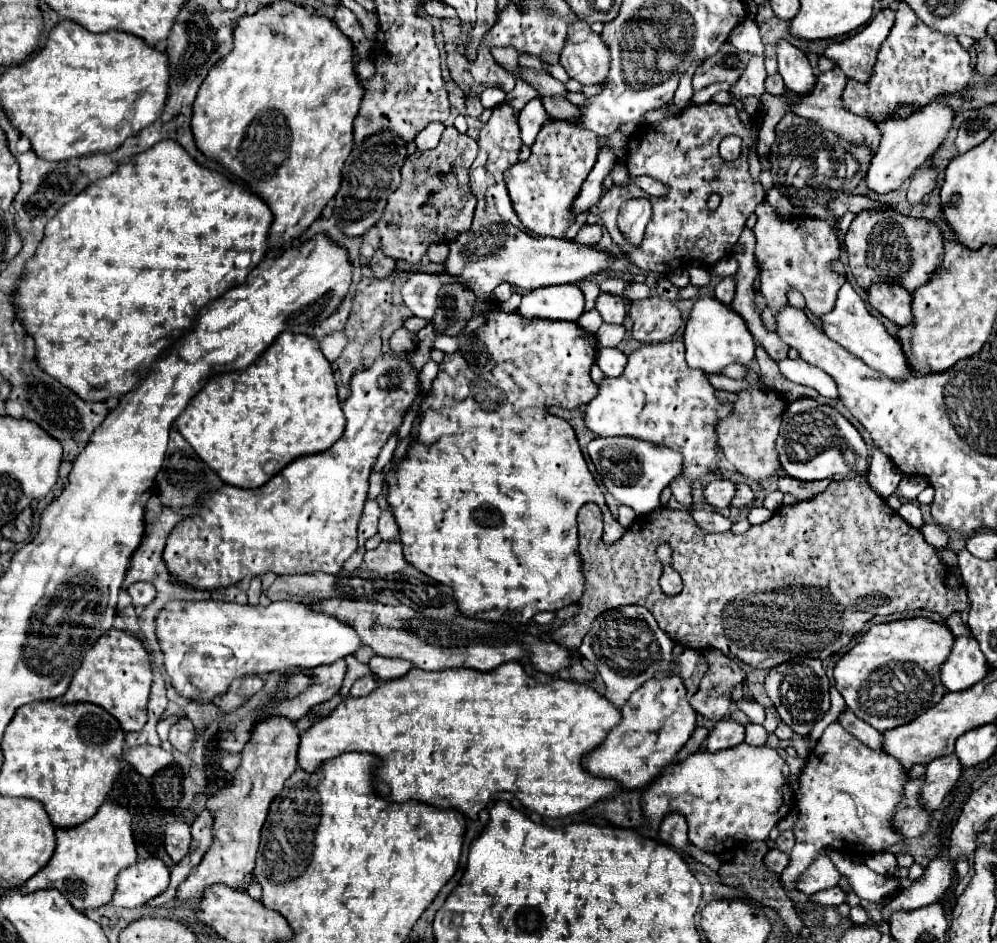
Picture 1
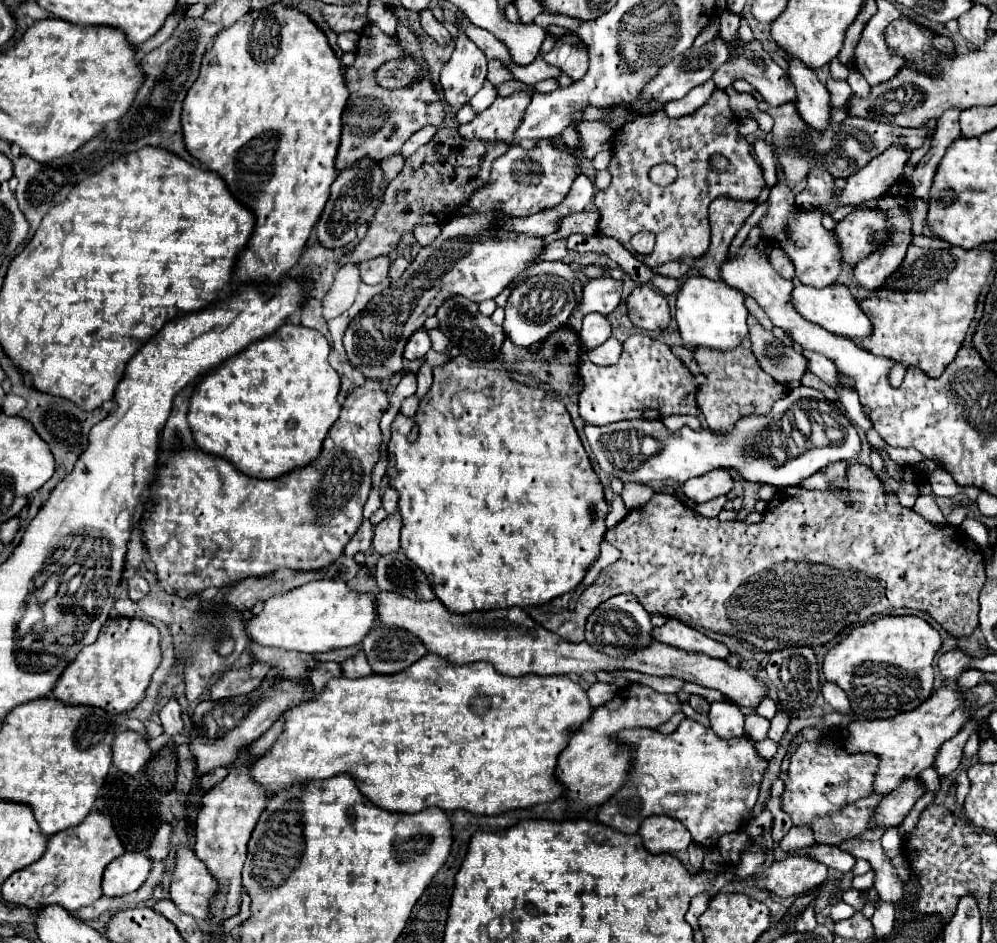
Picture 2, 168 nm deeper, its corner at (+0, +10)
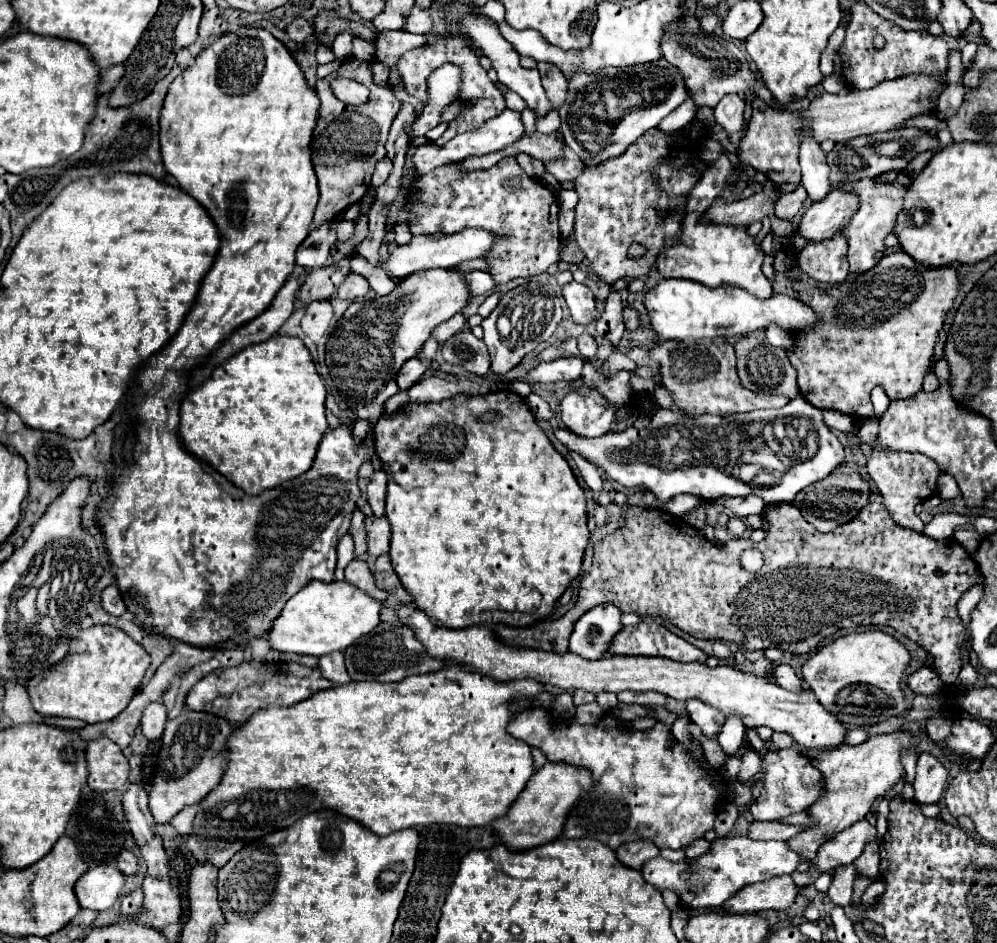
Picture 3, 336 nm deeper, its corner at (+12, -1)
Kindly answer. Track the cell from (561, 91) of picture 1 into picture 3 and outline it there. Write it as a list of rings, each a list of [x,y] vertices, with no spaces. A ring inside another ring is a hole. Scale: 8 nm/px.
[[[414,6],[412,10],[412,16],[408,16],[408,28],[406,32],[412,32],[412,34],[434,34],[434,22],[430,18],[430,12],[428,10],[420,10],[418,6]]]

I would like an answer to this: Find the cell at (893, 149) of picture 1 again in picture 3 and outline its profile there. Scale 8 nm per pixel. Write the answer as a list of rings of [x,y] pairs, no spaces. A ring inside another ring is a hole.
[[[834,188],[824,200],[814,202],[806,210],[806,214],[798,224],[798,232],[806,240],[814,242],[832,238],[848,224],[854,212],[858,212],[858,206],[860,206],[858,194],[844,190],[840,192],[838,188]]]

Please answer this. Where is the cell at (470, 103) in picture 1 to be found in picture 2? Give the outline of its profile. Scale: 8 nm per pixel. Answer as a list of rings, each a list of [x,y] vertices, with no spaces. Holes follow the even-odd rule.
[[[464,35],[456,39],[456,49],[440,71],[444,101],[454,113],[458,113],[482,89],[486,81],[486,63],[484,51],[470,39]]]

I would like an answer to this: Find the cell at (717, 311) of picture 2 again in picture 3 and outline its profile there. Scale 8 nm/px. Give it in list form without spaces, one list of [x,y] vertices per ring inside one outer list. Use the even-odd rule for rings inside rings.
[[[662,280],[646,294],[644,304],[650,312],[652,328],[662,340],[716,340],[746,336],[768,328],[770,324],[776,324],[788,332],[798,332],[820,324],[820,316],[794,296],[774,294],[768,300],[756,300],[754,296],[748,296],[748,292],[740,292],[740,288],[720,288],[720,292],[716,292],[692,280]]]

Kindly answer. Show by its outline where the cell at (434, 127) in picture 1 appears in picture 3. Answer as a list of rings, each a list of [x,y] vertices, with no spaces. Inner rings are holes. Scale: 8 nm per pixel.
[[[382,158],[382,160],[376,164],[374,176],[372,176],[372,186],[384,184],[386,178],[390,176],[390,172],[392,172],[392,160],[390,160],[390,158]]]

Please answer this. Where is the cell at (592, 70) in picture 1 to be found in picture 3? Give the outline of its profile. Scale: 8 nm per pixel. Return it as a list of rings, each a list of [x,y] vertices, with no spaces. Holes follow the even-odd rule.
[[[544,62],[544,68],[540,68],[540,70],[542,70],[542,86],[546,90],[546,96],[552,104],[552,108],[560,108],[568,94],[568,80],[560,72],[560,68],[556,68],[550,62]]]

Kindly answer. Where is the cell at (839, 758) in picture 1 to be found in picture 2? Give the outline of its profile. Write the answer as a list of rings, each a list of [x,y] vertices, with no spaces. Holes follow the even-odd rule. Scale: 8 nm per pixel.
[[[840,739],[834,741],[802,741],[790,757],[788,781],[782,793],[782,811],[786,811],[794,825],[810,825],[812,819],[840,811],[848,803],[868,797],[872,793],[874,773],[878,761],[872,755],[848,755]]]

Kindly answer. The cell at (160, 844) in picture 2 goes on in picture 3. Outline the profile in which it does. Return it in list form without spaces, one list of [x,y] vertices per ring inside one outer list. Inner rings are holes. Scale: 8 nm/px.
[[[124,850],[118,856],[118,870],[124,872],[126,876],[132,876],[138,872],[138,856],[132,850]]]

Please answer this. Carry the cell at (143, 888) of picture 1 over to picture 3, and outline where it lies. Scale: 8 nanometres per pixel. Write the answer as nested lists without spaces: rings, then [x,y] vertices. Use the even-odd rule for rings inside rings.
[[[114,866],[90,868],[76,882],[76,896],[82,908],[108,910],[120,896],[126,884],[126,876]]]

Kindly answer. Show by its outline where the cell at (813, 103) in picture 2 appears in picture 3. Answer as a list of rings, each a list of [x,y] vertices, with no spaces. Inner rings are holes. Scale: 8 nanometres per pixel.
[[[808,126],[804,128],[804,132],[800,132],[800,168],[802,186],[806,188],[810,200],[822,200],[832,190],[828,182],[830,168],[826,164],[826,152],[820,148],[818,140],[814,140]]]

